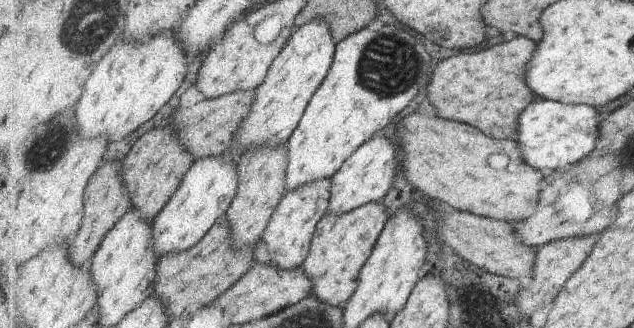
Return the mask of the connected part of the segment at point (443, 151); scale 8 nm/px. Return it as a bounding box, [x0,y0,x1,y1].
[395,112,545,224]

